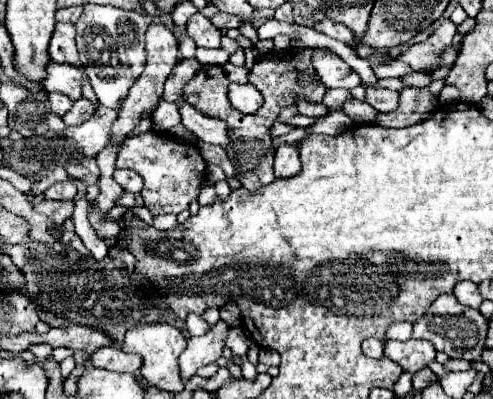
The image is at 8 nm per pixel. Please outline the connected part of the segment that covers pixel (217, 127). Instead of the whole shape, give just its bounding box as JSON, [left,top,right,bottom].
[180,98,228,144]

